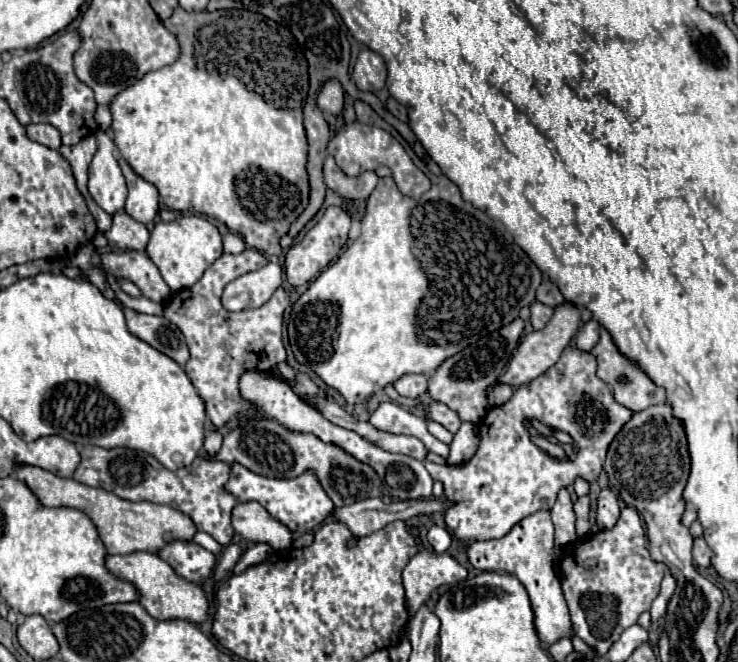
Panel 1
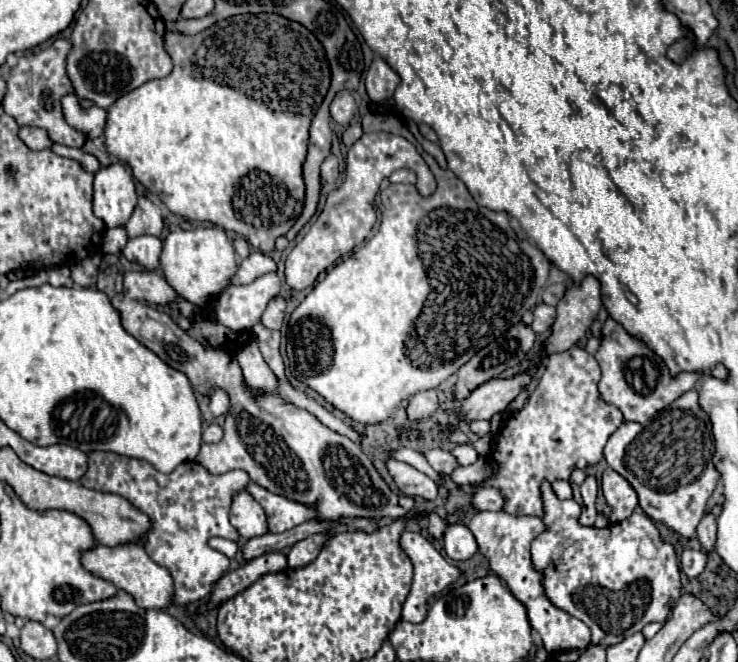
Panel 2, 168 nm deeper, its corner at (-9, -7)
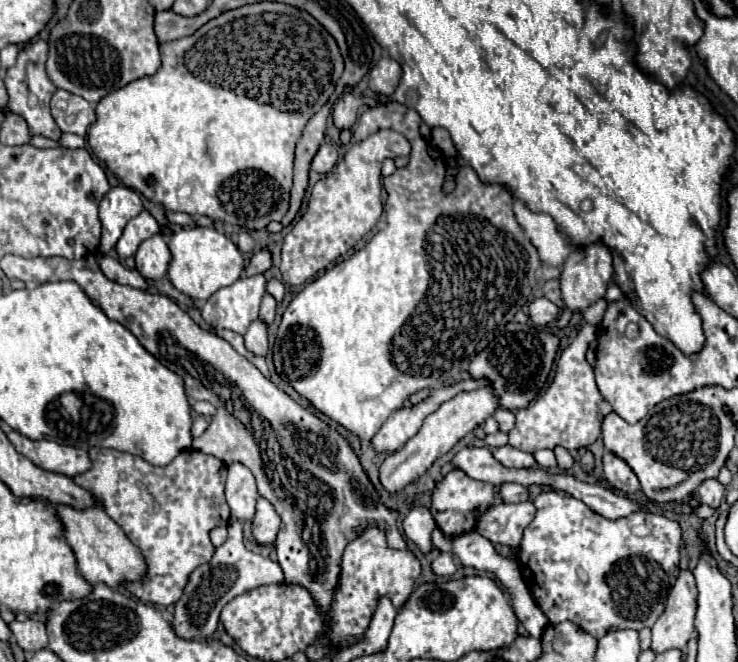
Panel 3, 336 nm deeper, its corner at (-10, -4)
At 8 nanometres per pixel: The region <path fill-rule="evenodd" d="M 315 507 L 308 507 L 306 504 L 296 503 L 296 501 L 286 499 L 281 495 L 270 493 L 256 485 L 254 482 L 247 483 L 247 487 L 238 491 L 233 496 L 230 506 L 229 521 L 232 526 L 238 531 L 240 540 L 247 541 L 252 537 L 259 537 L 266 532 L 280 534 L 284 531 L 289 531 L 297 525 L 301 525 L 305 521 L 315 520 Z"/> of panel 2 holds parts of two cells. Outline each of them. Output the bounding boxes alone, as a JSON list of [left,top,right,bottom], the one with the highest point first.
[[245,482,315,533],[229,488,268,541]]

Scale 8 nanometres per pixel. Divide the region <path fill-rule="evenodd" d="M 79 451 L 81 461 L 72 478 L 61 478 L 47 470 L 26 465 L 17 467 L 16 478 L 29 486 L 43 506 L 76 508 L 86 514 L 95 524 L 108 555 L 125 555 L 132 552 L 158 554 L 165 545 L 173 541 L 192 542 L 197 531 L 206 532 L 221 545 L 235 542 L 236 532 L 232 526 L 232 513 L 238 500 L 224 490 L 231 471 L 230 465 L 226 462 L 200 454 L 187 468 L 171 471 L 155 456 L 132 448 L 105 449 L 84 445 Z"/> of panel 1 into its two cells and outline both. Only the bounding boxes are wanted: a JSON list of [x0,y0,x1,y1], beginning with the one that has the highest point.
[[72,445,238,545],[16,466,198,555]]

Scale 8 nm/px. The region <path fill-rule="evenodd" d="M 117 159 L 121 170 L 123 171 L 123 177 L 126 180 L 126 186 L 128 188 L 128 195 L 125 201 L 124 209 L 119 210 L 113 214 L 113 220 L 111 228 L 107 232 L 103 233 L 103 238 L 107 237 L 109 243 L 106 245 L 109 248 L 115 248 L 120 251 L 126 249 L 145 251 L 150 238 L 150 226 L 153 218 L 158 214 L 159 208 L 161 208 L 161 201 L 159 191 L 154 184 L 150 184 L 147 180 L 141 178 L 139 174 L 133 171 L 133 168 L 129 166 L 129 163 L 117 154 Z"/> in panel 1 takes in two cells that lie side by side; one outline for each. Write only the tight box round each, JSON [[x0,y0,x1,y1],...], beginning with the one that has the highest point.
[[117,154,161,225],[102,209,150,251]]

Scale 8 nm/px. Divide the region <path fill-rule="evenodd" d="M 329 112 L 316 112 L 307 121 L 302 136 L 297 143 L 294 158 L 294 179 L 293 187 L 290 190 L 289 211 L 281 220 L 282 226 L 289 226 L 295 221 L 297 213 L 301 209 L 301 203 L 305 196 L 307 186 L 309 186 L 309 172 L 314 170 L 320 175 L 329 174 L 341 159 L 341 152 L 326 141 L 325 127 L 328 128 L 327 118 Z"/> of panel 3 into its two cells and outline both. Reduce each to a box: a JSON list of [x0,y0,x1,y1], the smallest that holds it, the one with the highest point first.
[[281,110,329,227],[310,141,341,176]]

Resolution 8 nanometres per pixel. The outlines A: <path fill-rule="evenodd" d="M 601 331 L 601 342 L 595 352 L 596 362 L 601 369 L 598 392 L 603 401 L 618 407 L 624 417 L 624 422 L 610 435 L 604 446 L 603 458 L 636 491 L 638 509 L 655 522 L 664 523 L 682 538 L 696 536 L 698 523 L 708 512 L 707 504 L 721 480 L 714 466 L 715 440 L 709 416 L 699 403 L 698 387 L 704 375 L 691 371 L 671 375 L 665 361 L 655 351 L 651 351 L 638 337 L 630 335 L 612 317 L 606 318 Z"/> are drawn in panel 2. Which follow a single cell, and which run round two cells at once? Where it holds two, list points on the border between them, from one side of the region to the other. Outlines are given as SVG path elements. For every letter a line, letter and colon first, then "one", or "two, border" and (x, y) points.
A: two, border (697, 388), (694, 387), (687, 390), (643, 423), (624, 422)

